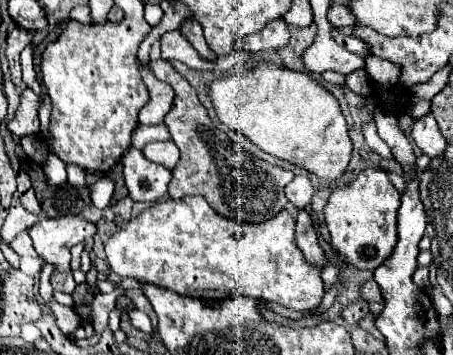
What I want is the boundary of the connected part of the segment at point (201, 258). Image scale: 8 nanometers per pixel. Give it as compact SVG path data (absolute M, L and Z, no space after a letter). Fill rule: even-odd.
M184 197L180 201L168 199L142 211L136 219L114 233L106 243L106 259L112 271L120 277L156 283L186 297L226 299L234 295L246 295L272 301L294 311L308 311L320 305L324 297L324 283L320 279L320 269L306 263L304 255L296 247L294 225L296 223L286 209L264 223L240 225L216 215L204 197Z

